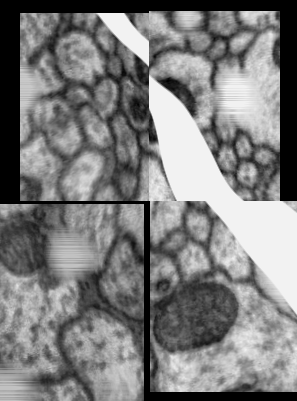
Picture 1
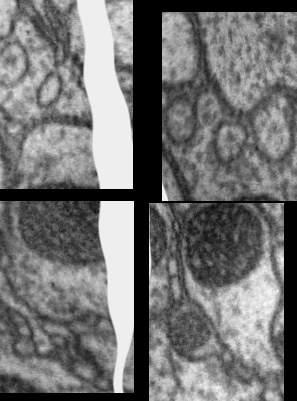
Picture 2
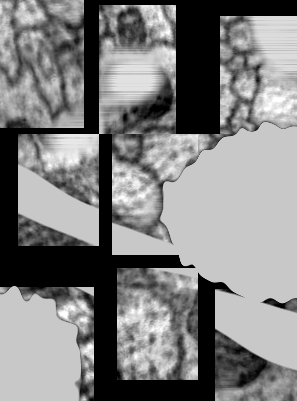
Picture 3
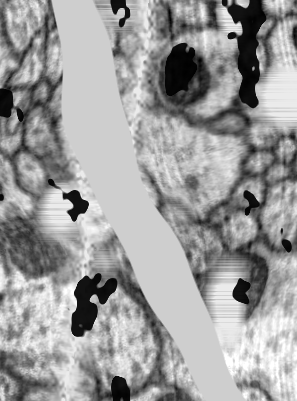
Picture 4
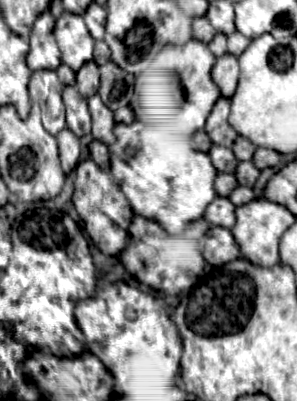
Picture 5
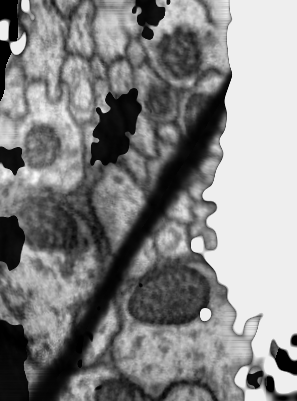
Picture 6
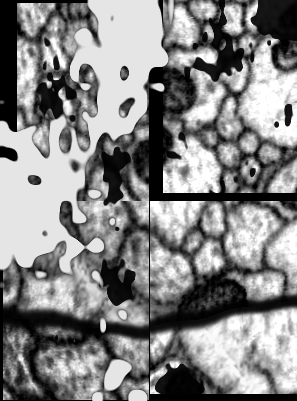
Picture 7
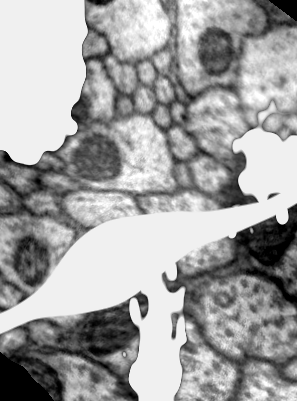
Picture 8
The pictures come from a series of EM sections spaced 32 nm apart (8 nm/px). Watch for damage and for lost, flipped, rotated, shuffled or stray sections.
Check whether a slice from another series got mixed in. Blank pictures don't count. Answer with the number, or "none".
2

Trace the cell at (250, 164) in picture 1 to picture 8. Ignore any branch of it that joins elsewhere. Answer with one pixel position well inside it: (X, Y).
(164, 90)

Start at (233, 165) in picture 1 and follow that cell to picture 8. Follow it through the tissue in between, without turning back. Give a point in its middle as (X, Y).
(145, 99)

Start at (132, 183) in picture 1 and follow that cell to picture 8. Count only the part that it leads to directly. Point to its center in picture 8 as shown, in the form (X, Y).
(58, 180)

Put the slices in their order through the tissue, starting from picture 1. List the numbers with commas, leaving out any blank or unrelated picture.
1, 3, 4, 5, 6, 7, 8

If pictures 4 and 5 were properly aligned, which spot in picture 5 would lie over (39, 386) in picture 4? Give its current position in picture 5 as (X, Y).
(47, 354)

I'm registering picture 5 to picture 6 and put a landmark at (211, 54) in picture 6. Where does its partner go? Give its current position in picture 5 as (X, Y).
(164, 29)

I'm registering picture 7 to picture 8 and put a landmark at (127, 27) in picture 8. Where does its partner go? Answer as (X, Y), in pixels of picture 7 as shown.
(266, 100)

